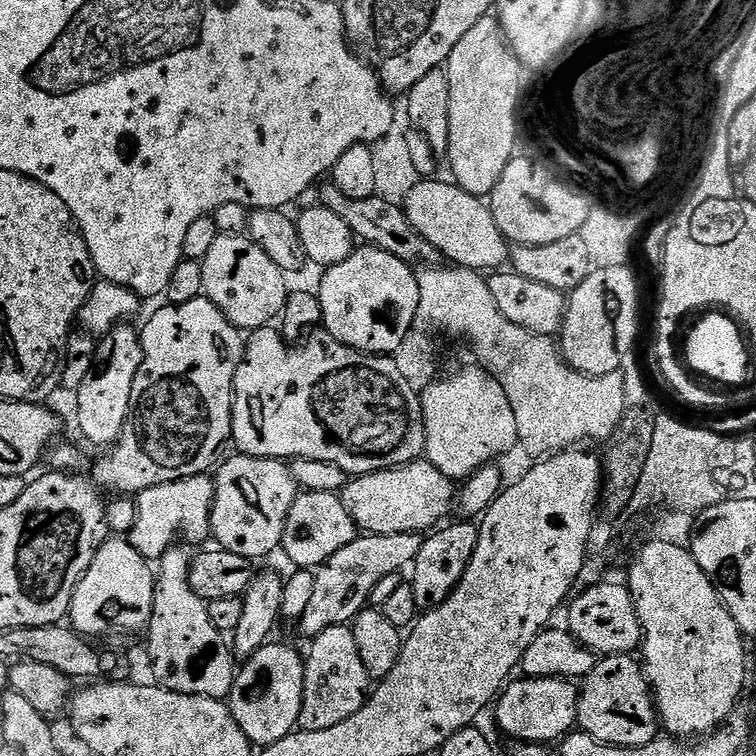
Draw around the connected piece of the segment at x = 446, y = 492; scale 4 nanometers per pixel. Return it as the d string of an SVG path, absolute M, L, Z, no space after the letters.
M421 458L411 464L403 464L401 468L384 468L380 472L349 479L339 498L361 533L369 536L424 534L435 529L451 508L453 511L454 482L427 459Z

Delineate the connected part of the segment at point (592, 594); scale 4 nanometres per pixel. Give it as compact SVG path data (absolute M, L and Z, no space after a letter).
M601 582L592 588L585 588L579 593L580 597L576 601L573 599L567 605L568 621L566 627L572 633L577 642L585 644L591 652L599 654L601 657L606 656L626 656L636 651L642 644L642 633L640 631L640 619L636 613L636 607L632 601L632 593L628 591L623 583L608 584Z

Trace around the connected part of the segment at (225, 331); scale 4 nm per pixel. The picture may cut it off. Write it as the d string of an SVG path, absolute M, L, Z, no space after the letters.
M203 294L198 298L194 298L194 302L165 303L163 307L158 309L145 322L144 328L139 329L140 345L142 346L142 366L138 366L138 374L134 378L134 390L132 391L132 403L136 407L133 407L132 411L129 412L128 421L124 424L124 429L120 437L116 439L116 443L105 451L108 453L92 468L93 482L98 487L112 492L108 494L139 494L142 490L150 490L150 486L162 486L166 482L205 475L217 463L216 455L219 454L220 447L226 442L229 443L232 434L232 383L236 377L238 366L244 361L244 346L246 343L241 329L234 327L224 317L222 310L218 310L218 306L214 306L214 302L210 302L207 296Z

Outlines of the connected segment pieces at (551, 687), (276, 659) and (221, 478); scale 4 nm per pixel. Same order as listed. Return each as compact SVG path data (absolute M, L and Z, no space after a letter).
M554 678L519 679L513 679L501 691L494 704L497 726L506 735L513 736L513 741L548 746L551 740L559 742L577 727L580 693L573 681Z
M268 642L243 661L236 684L226 697L234 722L246 734L257 749L269 748L274 742L282 742L290 733L297 731L302 710L304 689L304 656L296 653L288 644Z
M235 455L224 465L221 463L214 472L216 489L210 514L211 539L217 540L223 551L257 562L280 548L288 511L296 501L298 489L292 469L285 461Z

